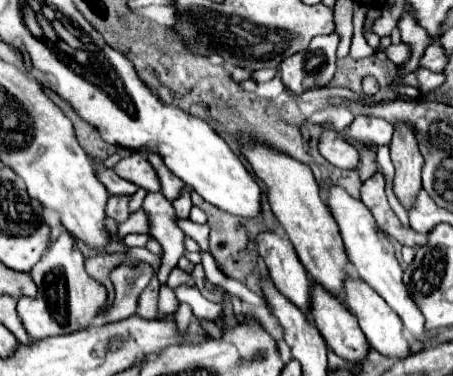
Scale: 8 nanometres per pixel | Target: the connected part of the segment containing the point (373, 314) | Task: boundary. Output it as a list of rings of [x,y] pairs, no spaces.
[[[349,276],[347,278],[347,284],[345,284],[345,302],[347,302],[349,310],[353,314],[357,314],[359,326],[361,326],[363,334],[367,336],[371,348],[375,348],[379,354],[383,354],[387,358],[393,358],[393,360],[403,360],[403,358],[407,358],[411,354],[409,342],[403,336],[403,322],[401,322],[401,318],[361,278],[357,278],[357,276]]]

